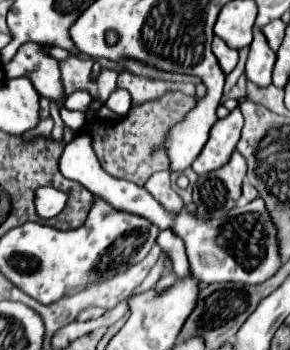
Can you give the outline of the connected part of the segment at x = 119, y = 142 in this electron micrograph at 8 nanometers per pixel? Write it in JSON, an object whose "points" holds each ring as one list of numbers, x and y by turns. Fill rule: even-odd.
{"points":[[180,92,166,94,156,102,146,102,132,108,124,122,108,124,102,118,86,124,84,132,94,132,94,142,104,142,104,170,116,178,126,178,144,186,146,180,158,170,170,170,170,158,164,148,164,140,172,126,182,122,186,114,196,106,196,98,184,96]]}

